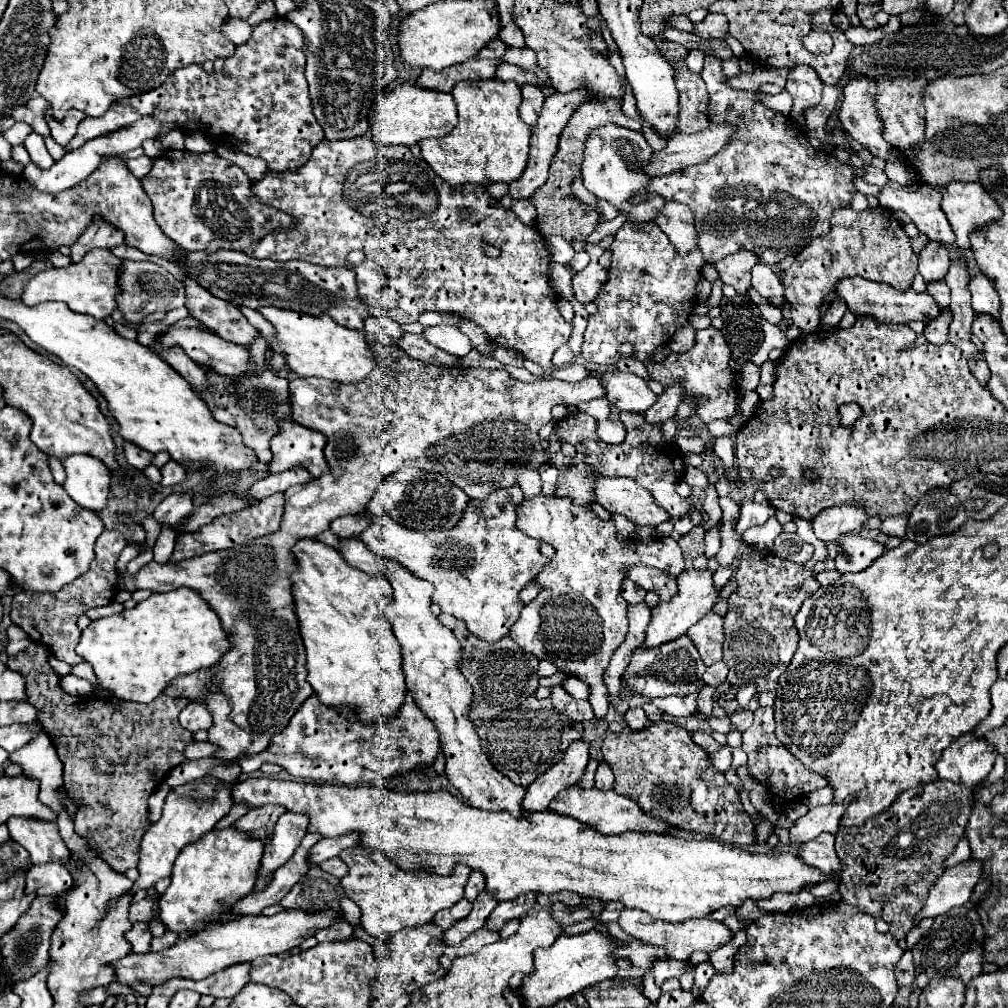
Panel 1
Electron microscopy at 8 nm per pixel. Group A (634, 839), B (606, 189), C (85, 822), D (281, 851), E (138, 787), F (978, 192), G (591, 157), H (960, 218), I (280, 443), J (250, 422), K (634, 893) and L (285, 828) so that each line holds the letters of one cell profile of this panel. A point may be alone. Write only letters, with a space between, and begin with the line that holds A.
A K
B G
C E
D L
F H
I
J

